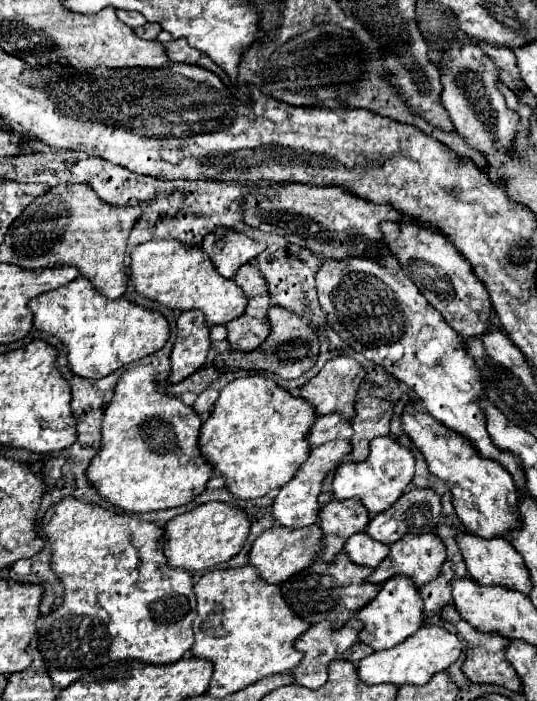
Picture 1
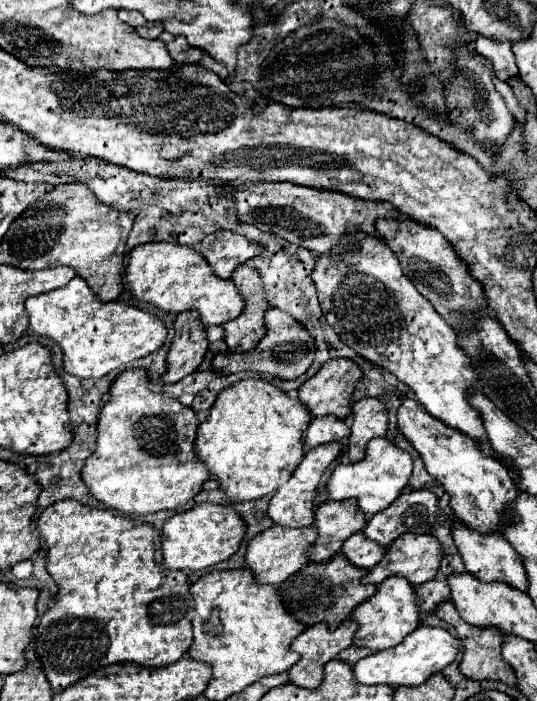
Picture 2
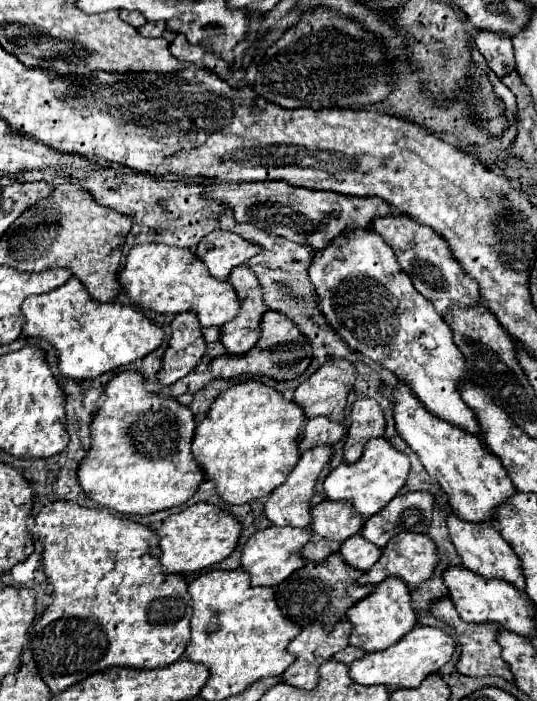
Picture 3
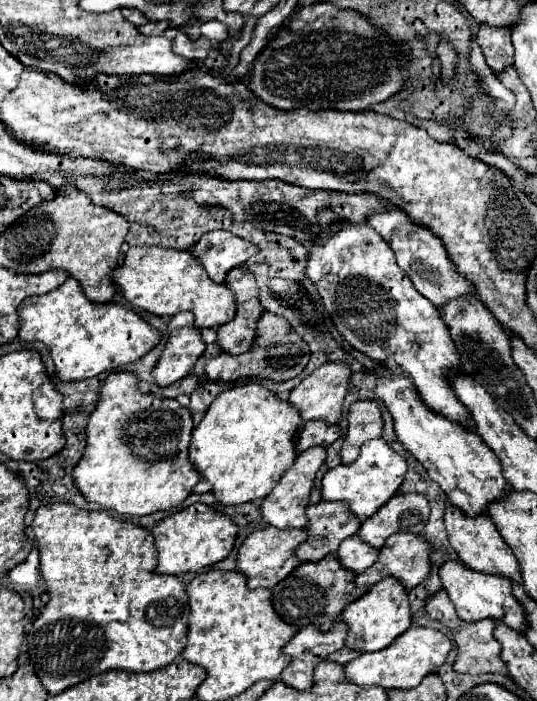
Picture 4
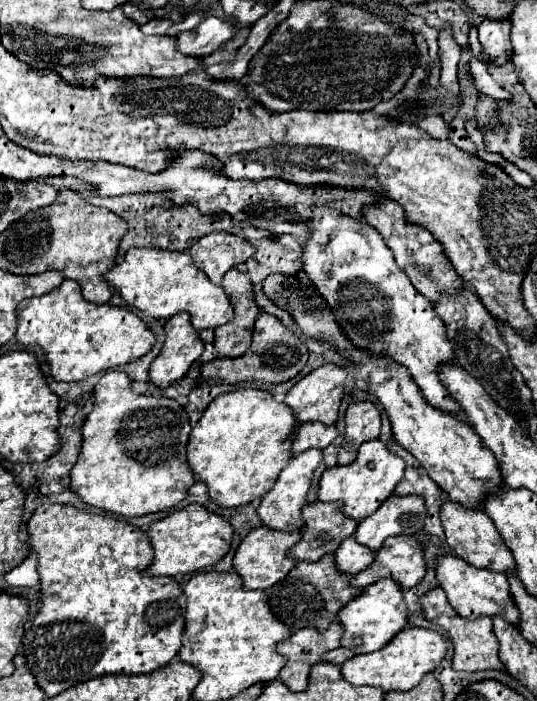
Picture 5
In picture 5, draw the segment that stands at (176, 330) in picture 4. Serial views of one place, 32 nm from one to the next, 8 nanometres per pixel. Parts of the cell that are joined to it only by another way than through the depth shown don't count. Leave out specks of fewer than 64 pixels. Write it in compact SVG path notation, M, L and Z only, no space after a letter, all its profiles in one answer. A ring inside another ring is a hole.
M186 312L172 316L164 324L164 334L164 346L150 364L148 372L150 382L158 388L168 388L172 382L180 380L204 350L204 342L192 328Z

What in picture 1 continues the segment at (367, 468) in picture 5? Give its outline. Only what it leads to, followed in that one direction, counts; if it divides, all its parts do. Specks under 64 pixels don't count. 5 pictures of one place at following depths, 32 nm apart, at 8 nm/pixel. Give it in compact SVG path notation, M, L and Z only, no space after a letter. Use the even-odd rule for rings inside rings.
M380 436L370 442L370 454L364 462L342 462L332 478L332 498L358 498L370 516L388 510L406 490L414 476L414 456L390 436Z

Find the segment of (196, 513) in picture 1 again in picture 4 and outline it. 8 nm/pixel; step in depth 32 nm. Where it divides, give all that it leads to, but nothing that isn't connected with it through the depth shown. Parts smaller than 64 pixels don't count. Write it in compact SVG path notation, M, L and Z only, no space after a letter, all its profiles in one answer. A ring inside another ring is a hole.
M192 504L184 510L178 510L166 516L150 530L158 550L156 572L178 576L186 572L200 572L206 566L212 566L224 560L234 546L236 530L238 528L230 518L226 518L224 514L216 512L206 504Z

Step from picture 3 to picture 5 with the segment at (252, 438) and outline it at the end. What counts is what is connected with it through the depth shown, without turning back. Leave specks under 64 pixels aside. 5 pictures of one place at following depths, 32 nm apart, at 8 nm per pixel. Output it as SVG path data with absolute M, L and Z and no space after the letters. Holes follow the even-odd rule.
M238 388L226 394L220 394L210 402L210 406L204 410L202 418L198 420L196 428L190 432L188 440L188 464L190 470L198 476L200 482L208 486L208 496L212 502L216 502L220 508L234 508L242 506L254 500L260 500L276 482L276 476L290 460L290 446L292 440L288 434L292 434L296 424L296 416L292 416L292 410L286 408L286 404L278 404L272 394L260 388Z

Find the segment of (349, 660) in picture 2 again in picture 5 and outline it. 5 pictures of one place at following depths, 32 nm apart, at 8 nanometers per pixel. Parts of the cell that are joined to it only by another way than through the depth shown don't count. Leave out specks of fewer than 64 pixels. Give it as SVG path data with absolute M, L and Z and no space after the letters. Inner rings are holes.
M334 648L334 650L330 650L328 654L324 654L322 660L340 666L344 660L348 660L348 658L352 658L352 656L354 656L354 654L352 654L348 648Z

